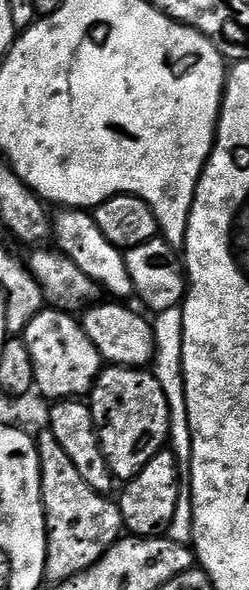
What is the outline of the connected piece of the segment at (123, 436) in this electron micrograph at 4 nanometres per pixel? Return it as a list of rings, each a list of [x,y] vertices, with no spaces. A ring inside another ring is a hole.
[[[104,367],[89,393],[89,407],[99,434],[99,445],[116,481],[132,480],[158,452],[168,447],[169,404],[154,372],[146,367]]]

